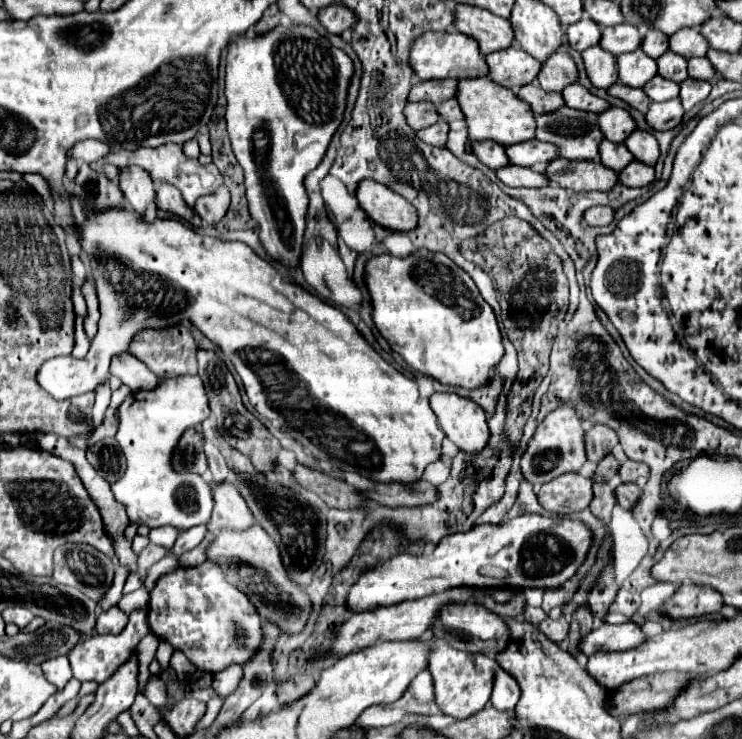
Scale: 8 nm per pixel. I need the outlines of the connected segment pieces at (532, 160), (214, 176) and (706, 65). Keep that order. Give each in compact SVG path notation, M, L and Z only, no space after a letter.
M524 141L506 147L506 153L512 161L512 165L524 165L524 167L534 167L534 165L548 165L552 157L556 157L556 145L548 145L544 141Z
M174 143L156 147L156 149L152 149L152 147L140 147L140 149L136 149L136 151L114 151L114 153L110 153L108 157L100 159L96 165L92 163L92 169L100 171L104 163L112 163L112 165L116 165L118 169L130 167L130 165L142 167L144 171L150 173L150 177L152 177L152 181L154 181L156 185L160 185L160 183L170 183L170 185L178 187L180 193L182 193L182 197L184 197L184 201L186 201L190 207L194 207L194 203L196 203L198 197L208 195L208 193L214 193L214 191L224 183L224 181L222 181L222 175L220 175L220 171L216 169L214 163L210 163L210 165L200 165L198 159L188 159L188 157L184 157L182 147L180 147L180 145L174 145Z
M694 57L688 61L688 75L692 79L712 81L716 77L716 69L712 69L712 63L708 61L708 57Z

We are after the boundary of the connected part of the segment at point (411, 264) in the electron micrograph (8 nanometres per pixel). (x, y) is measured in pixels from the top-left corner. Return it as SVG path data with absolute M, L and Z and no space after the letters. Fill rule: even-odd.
M426 249L414 251L406 259L398 259L394 255L380 255L370 259L366 265L366 285L374 307L374 325L388 341L392 351L404 357L404 361L412 369L416 369L418 373L426 373L448 387L482 389L490 385L490 371L504 357L502 335L492 307L480 297L478 287L464 269L460 269L446 255L432 253Z

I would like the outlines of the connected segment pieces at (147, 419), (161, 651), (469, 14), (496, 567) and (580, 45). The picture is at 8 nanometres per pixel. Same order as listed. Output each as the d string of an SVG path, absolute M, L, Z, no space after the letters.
M180 375L172 379L162 379L158 387L150 391L134 391L130 393L124 403L118 407L118 419L120 427L116 433L116 441L120 443L124 455L126 455L126 473L124 477L112 485L114 497L126 505L126 513L130 517L130 523L148 525L148 527L160 527L160 525L172 525L176 529L190 529L194 525L208 523L208 517L212 515L214 501L212 501L212 483L200 477L198 473L176 473L172 469L172 449L176 447L176 441L180 439L180 433L184 429L202 423L210 415L204 383L198 375Z
M160 641L158 651L156 651L156 661L160 663L160 671L154 673L154 677L160 677L162 671L168 667L168 661L170 661L170 653L172 653L172 651L174 651L174 649L172 649L172 645L170 645L168 641Z
M458 5L454 23L460 33L470 35L480 43L480 51L484 55L514 45L512 23L486 9L474 5Z
M526 513L500 525L476 525L466 533L452 533L444 537L432 553L420 557L400 553L372 567L350 589L348 607L358 613L372 611L378 605L386 607L408 599L420 599L456 585L554 589L564 585L586 561L592 539L594 533L586 527L586 523L558 515L544 517Z
M582 17L578 23L574 23L566 29L568 43L578 51L584 51L592 45L598 45L600 43L600 33L602 33L600 27L596 27L594 21L588 21L588 17Z

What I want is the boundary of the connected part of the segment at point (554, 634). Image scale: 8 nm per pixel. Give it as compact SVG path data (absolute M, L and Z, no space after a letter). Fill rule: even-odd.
M560 617L560 619L544 619L538 629L548 635L552 641L556 643L562 643L566 639L566 633L568 633L568 619L566 617Z

